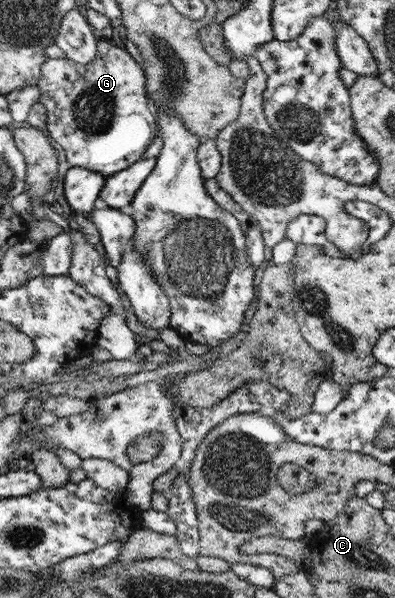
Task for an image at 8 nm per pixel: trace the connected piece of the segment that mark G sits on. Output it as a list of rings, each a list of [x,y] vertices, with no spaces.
[[[98,36],[98,57],[91,64],[81,64],[71,58],[50,58],[44,66],[44,75],[39,86],[43,96],[39,103],[48,108],[48,130],[67,152],[72,168],[88,168],[103,176],[125,171],[138,160],[151,144],[157,132],[156,115],[151,109],[147,95],[147,74],[139,64],[113,42]]]

